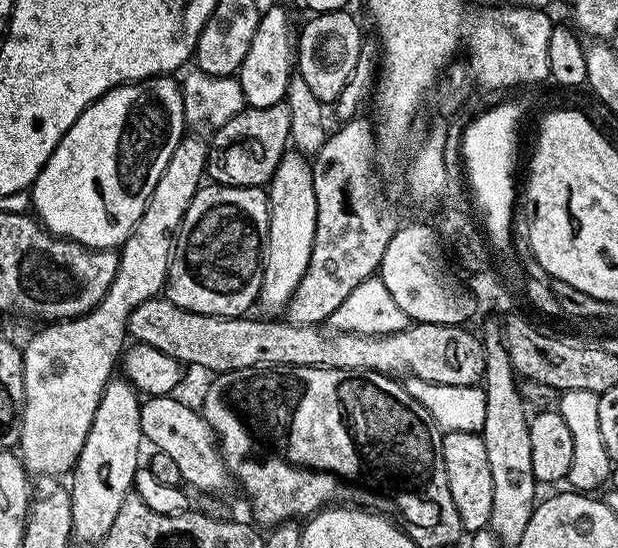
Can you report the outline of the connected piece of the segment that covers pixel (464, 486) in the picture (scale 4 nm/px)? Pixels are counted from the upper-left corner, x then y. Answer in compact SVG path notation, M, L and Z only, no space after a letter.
M449 430L438 442L438 458L446 472L450 496L454 496L454 508L462 520L465 531L483 530L491 520L494 501L494 483L491 480L489 457L486 456L486 444L479 433Z

